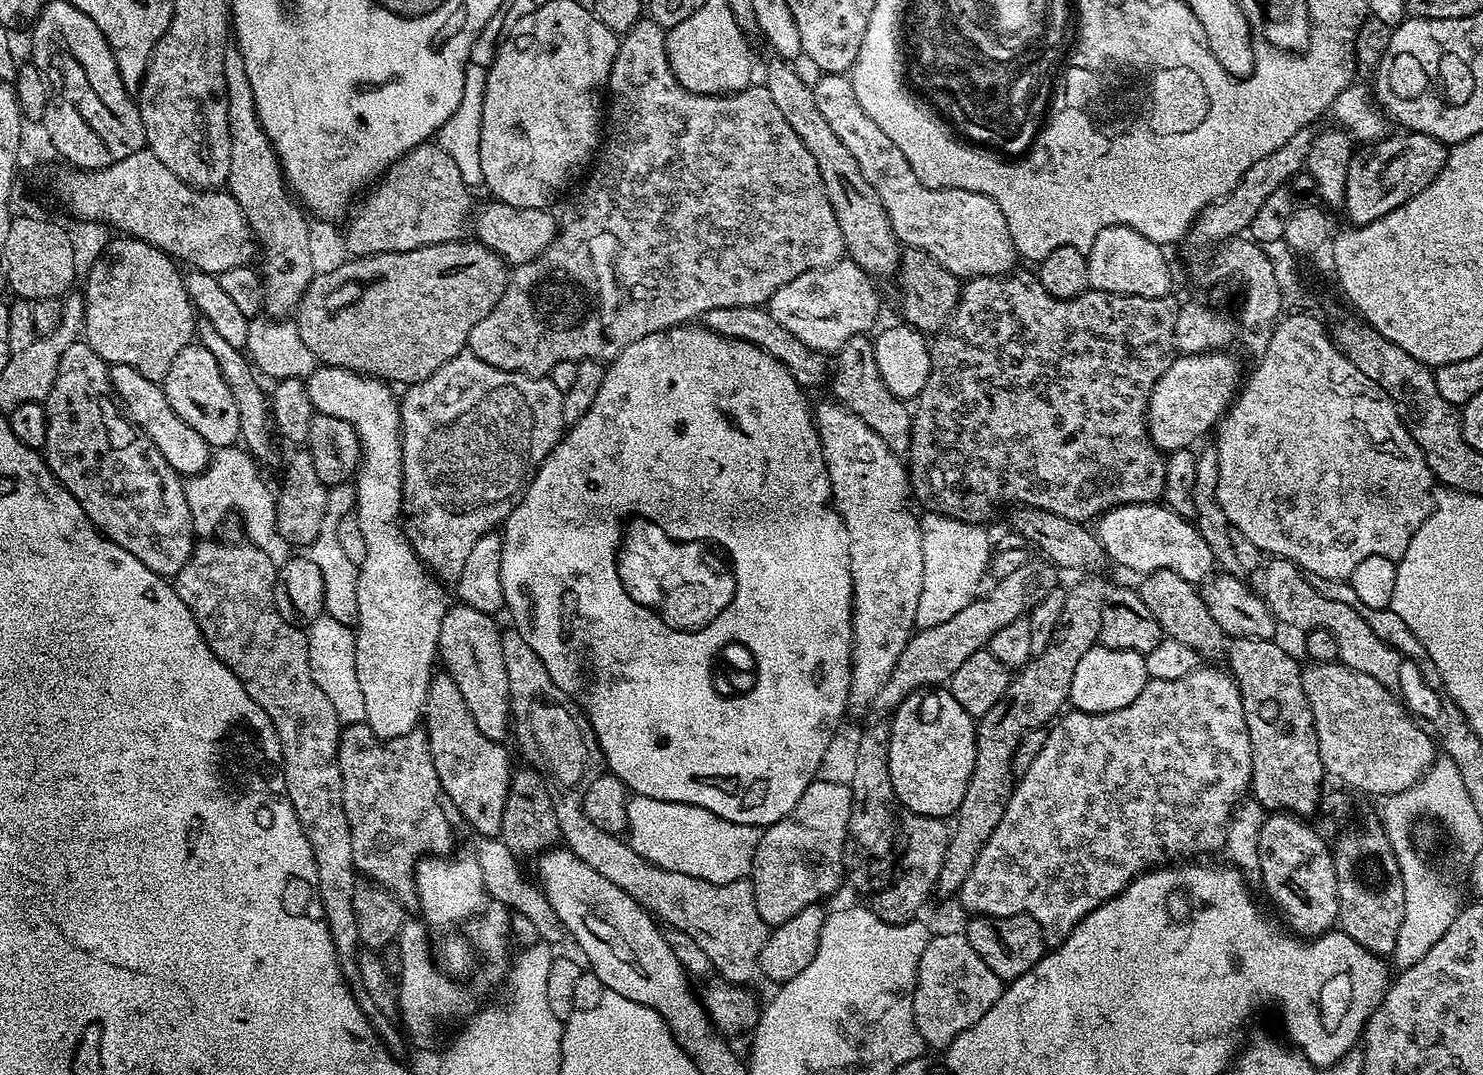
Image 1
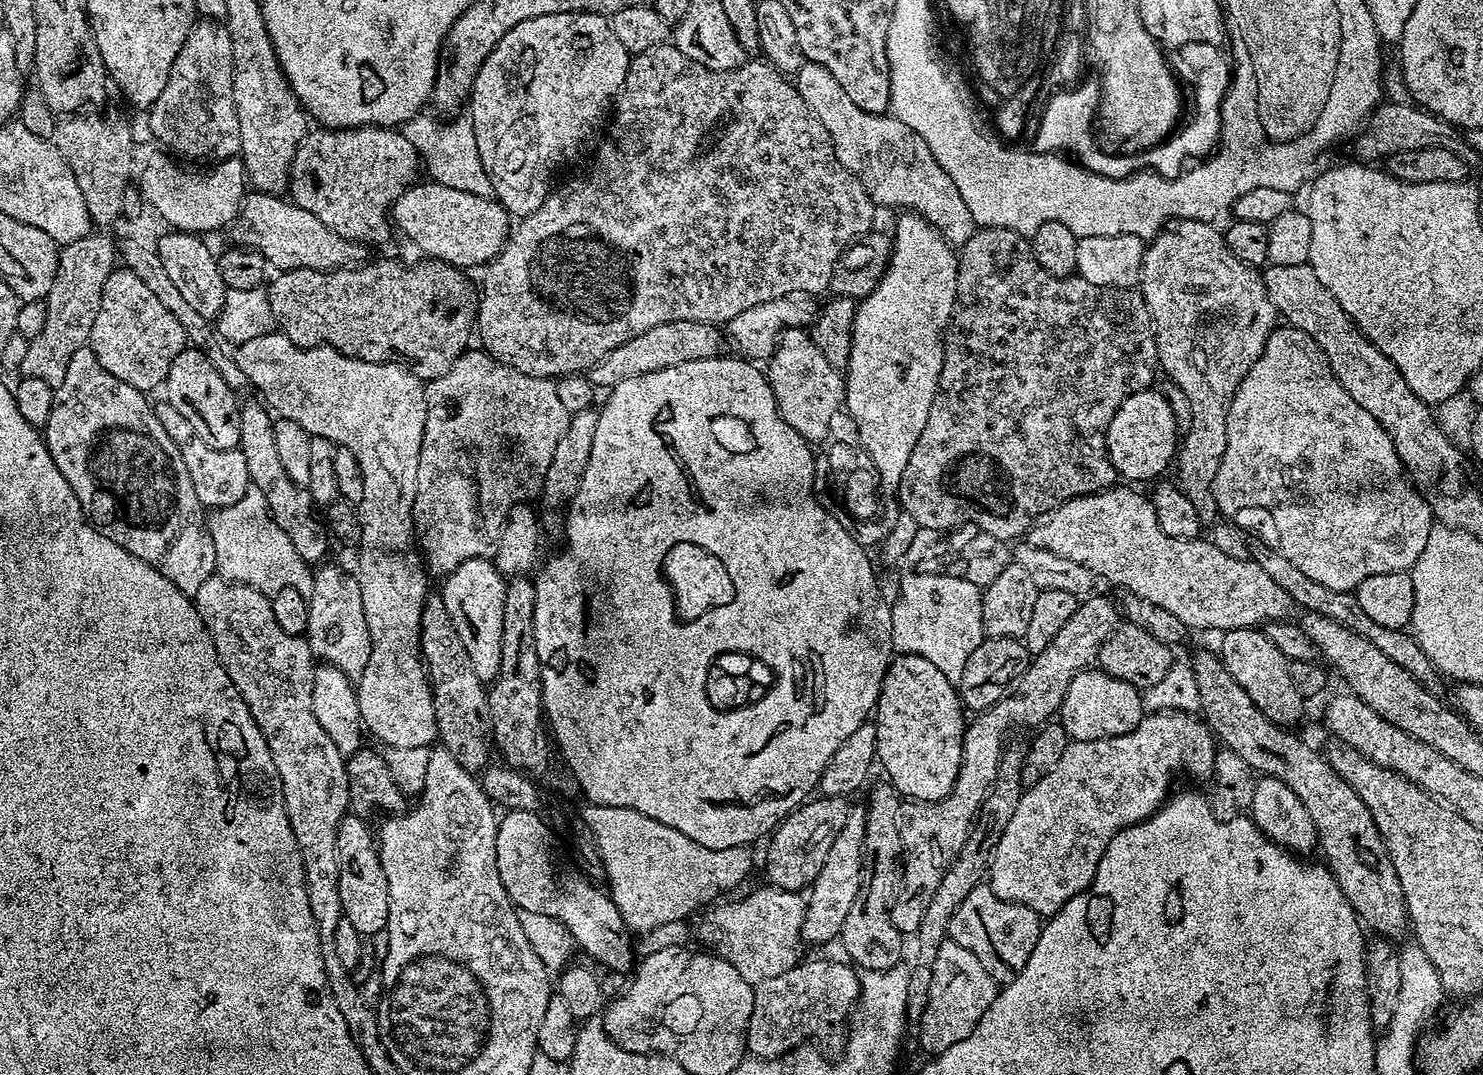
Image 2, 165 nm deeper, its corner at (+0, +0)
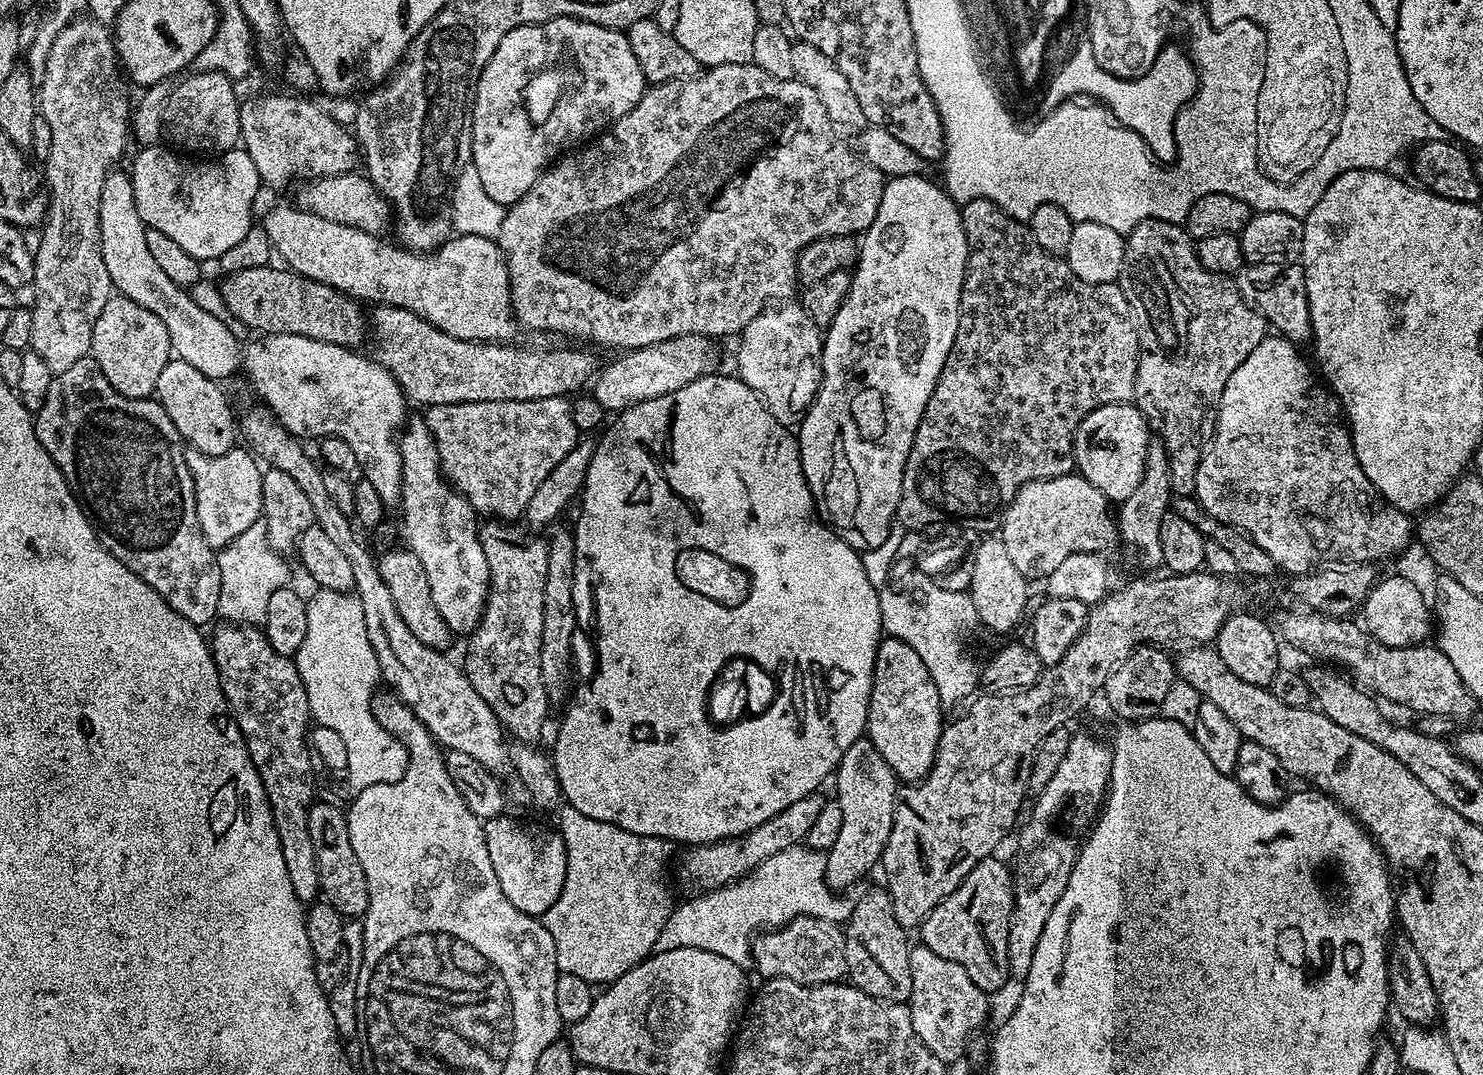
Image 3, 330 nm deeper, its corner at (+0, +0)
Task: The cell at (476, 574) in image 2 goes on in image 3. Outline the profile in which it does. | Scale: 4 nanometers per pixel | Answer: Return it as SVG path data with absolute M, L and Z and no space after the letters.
M409 419L406 427L399 433L398 443L400 446L400 457L402 458L402 486L400 487L400 502L398 505L398 513L400 512L400 536L404 539L401 541L403 541L411 552L418 554L418 558L422 562L422 567L426 569L426 579L430 581L430 595L434 598L434 606L438 606L438 614L442 614L442 618L446 618L446 626L453 634L460 634L460 632L464 632L463 634L470 634L476 629L484 613L484 603L488 597L488 579L490 578L490 570L486 566L486 554L482 554L482 542L480 541L478 524L477 521L472 521L472 519L477 519L478 513L472 509L468 499L460 495L460 493L445 480L444 473L440 470L438 446L434 442L428 425L423 419Z

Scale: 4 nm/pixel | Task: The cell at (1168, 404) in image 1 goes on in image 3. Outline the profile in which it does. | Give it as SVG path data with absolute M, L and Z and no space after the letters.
M1117 402L1096 408L1082 422L1072 443L1074 468L1079 475L1098 486L1109 502L1119 502L1134 494L1146 466L1150 425L1143 412L1132 402Z

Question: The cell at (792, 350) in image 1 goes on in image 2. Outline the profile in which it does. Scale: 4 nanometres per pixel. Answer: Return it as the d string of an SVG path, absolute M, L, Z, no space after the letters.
M662 322L662 326L653 326L646 334L638 334L622 346L610 350L589 368L586 375L597 389L610 390L626 378L638 378L638 374L650 374L654 370L666 370L666 366L682 366L682 362L698 362L702 358L714 358L721 351L722 332L717 325L702 322Z

